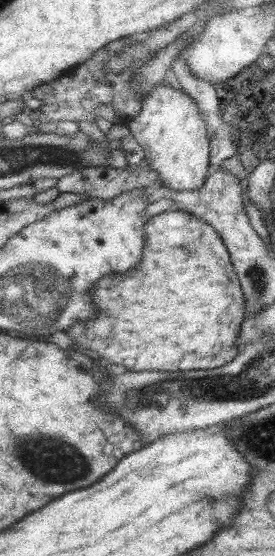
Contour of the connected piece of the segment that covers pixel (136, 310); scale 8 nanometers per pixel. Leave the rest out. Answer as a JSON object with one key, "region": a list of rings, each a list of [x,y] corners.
{"region":[[[166,210],[148,219],[148,224],[145,226],[144,259],[141,259],[127,273],[113,273],[105,276],[101,279],[101,283],[97,283],[96,289],[91,291],[95,297],[93,299],[95,304],[99,305],[99,309],[101,309],[99,319],[77,323],[65,333],[71,335],[75,349],[89,353],[96,360],[108,359],[111,363],[125,365],[127,371],[131,372],[210,370],[224,366],[240,354],[240,348],[237,347],[236,343],[239,341],[240,332],[243,330],[244,318],[247,317],[243,288],[239,287],[240,278],[233,267],[235,265],[232,263],[228,247],[225,247],[224,241],[221,241],[221,237],[219,237],[219,232],[207,220],[200,219],[186,211]]]}

